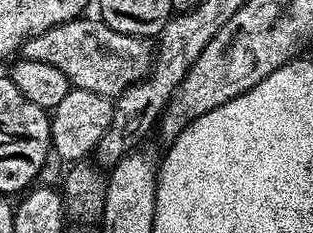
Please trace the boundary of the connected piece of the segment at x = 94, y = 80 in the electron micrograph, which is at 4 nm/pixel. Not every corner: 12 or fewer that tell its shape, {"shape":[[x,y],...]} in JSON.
{"shape":[[89,17],[19,54],[113,98],[148,74],[146,39]]}

